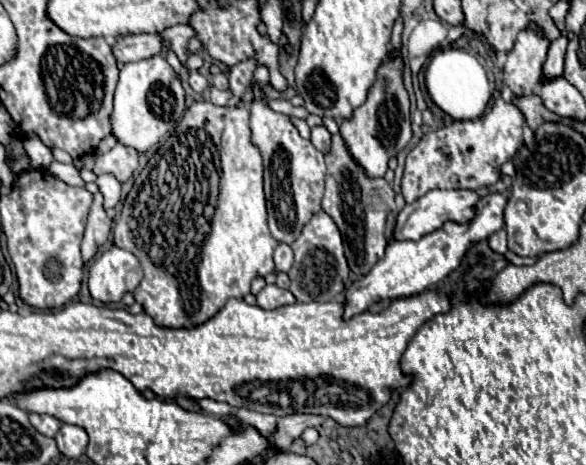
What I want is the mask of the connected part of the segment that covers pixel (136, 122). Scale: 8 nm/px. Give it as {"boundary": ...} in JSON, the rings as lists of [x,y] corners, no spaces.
{"boundary":[[[163,56],[139,60],[121,68],[111,112],[111,128],[117,142],[137,150],[137,154],[145,154],[161,140],[161,136],[165,136],[175,126],[175,122],[181,120],[183,112],[185,90]]]}

